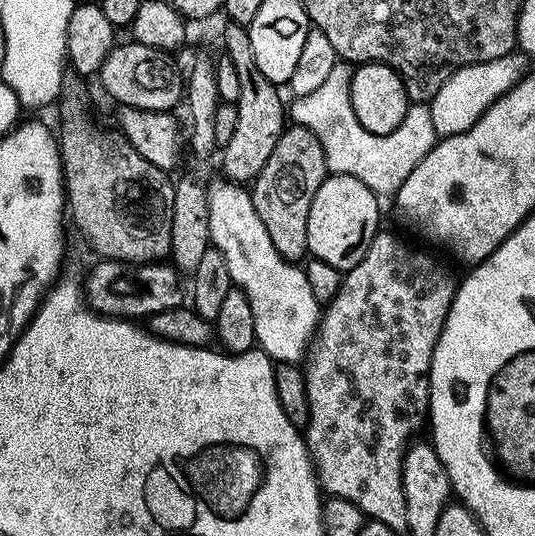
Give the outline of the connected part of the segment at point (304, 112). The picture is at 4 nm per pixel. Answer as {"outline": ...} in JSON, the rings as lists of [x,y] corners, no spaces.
{"outline":[[[327,80],[314,94],[295,97],[288,106],[291,121],[311,130],[321,142],[329,173],[356,177],[377,197],[393,197],[438,139],[429,105],[411,103],[394,131],[386,136],[378,135],[366,130],[358,121],[349,89],[332,89],[333,86],[333,81]]]}

